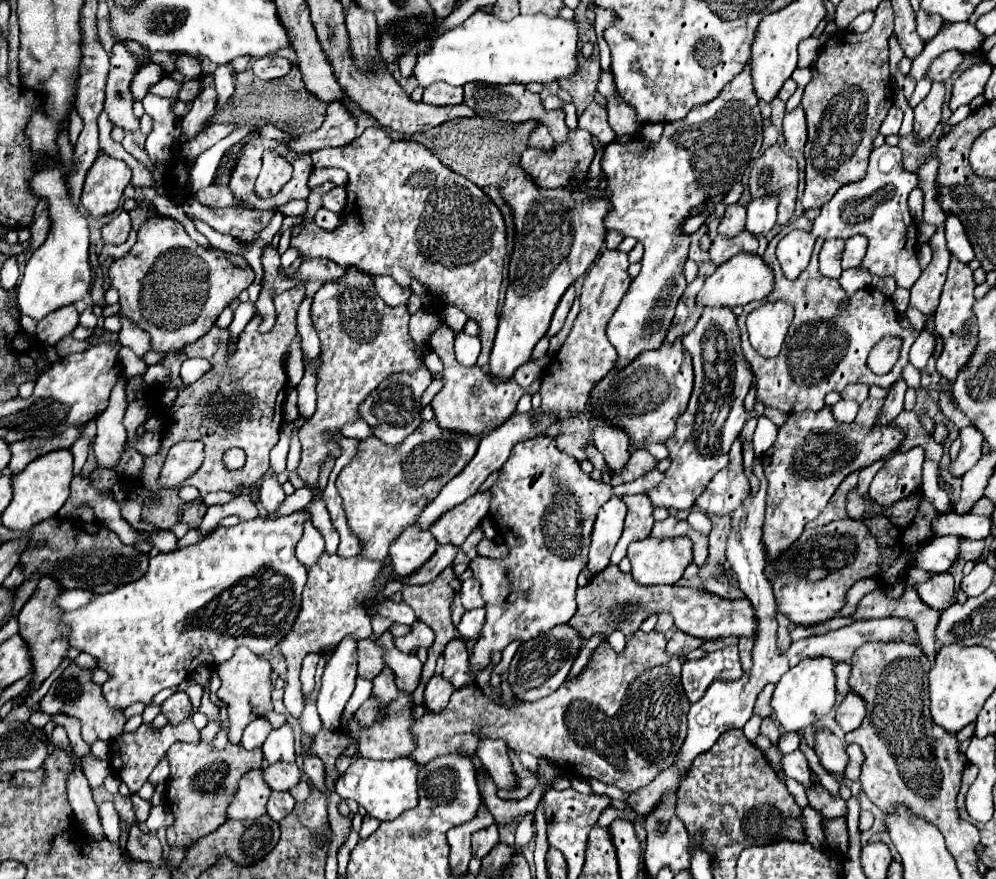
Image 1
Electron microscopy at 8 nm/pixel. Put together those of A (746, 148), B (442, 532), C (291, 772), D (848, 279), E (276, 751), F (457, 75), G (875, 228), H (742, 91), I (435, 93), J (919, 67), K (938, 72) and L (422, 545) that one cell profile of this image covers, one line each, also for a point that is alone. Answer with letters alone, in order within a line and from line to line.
A H
B
C
D
E
F
G
I
J
K
L

